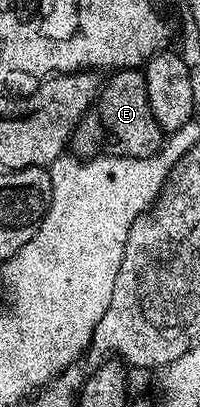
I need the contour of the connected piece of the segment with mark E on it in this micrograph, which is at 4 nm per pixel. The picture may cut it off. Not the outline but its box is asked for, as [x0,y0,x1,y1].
[70,68,162,160]

